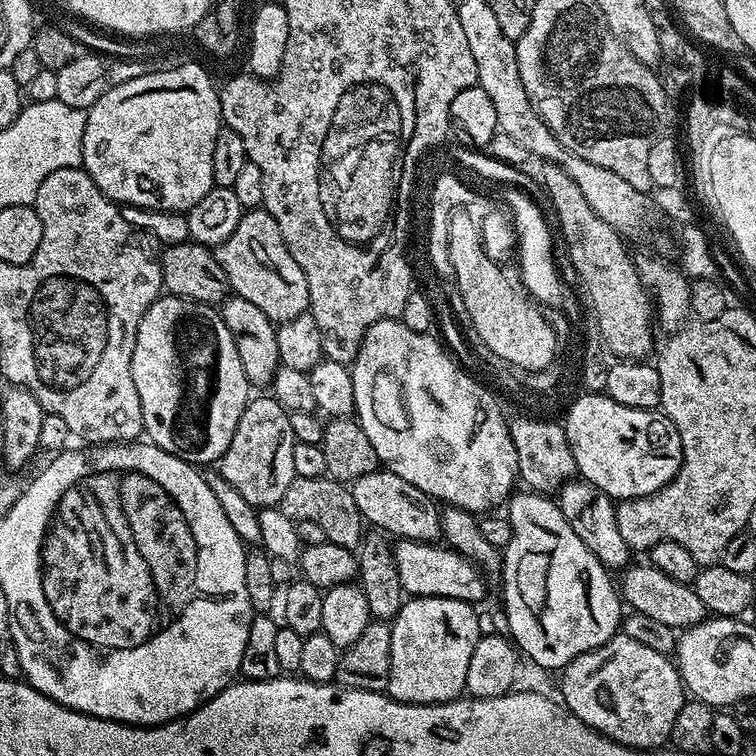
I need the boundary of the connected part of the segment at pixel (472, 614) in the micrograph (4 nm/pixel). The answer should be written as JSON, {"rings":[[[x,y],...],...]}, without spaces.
{"rings":[[[413,596],[405,599],[396,619],[391,621],[390,678],[387,695],[407,704],[445,704],[461,699],[466,692],[466,670],[469,669],[470,656],[482,635],[476,610],[473,605],[454,598]]]}

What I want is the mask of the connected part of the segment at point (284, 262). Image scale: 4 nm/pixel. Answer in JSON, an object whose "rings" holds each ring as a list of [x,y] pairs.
{"rings":[[[263,206],[245,211],[238,222],[238,230],[220,245],[218,259],[229,289],[246,298],[246,302],[254,302],[273,324],[285,324],[309,311],[306,274],[302,274],[302,266],[298,266],[290,250],[286,250],[278,222],[274,222]]]}

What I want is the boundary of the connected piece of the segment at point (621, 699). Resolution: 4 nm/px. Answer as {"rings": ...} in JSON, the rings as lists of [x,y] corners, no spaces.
{"rings":[[[623,634],[610,637],[602,646],[586,654],[578,654],[578,658],[564,667],[561,676],[564,677],[560,680],[558,696],[564,707],[598,734],[627,744],[629,748],[659,750],[665,747],[674,730],[674,718],[686,702],[684,681],[675,663],[667,655],[650,650],[650,646],[642,646],[642,642]]]}

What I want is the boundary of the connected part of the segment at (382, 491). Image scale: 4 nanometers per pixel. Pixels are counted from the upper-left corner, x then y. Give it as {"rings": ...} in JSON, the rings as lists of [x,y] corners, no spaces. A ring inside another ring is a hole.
{"rings":[[[377,470],[366,474],[361,480],[351,481],[350,491],[354,498],[354,506],[358,506],[361,517],[368,520],[373,529],[379,530],[389,537],[401,540],[420,540],[430,544],[441,539],[440,513],[437,501],[433,500],[418,486],[410,486],[406,478],[398,478],[398,474],[387,470]]]}

